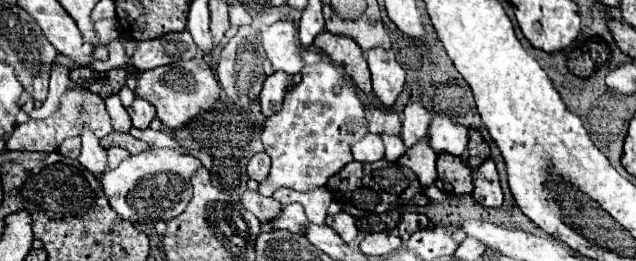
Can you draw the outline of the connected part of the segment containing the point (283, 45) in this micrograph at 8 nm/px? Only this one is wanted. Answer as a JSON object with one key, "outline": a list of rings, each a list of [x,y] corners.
{"outline":[[[275,22],[261,34],[261,46],[271,60],[275,70],[283,70],[287,74],[299,74],[305,66],[303,62],[303,44],[295,36],[293,22]]]}

